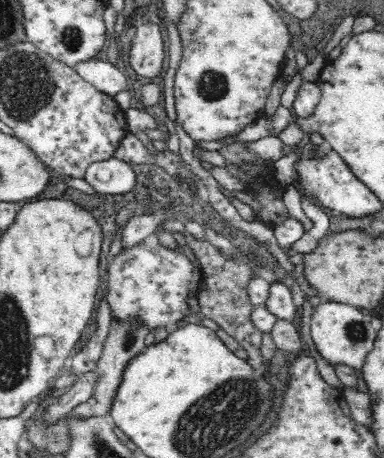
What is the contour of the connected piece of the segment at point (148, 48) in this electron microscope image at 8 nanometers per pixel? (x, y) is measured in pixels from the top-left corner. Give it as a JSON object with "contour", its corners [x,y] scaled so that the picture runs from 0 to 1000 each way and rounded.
{"contour":[[[388,41],[380,52],[352,63],[333,105],[333,140],[359,166],[401,172],[422,157],[427,131],[427,94],[414,46]]]}

